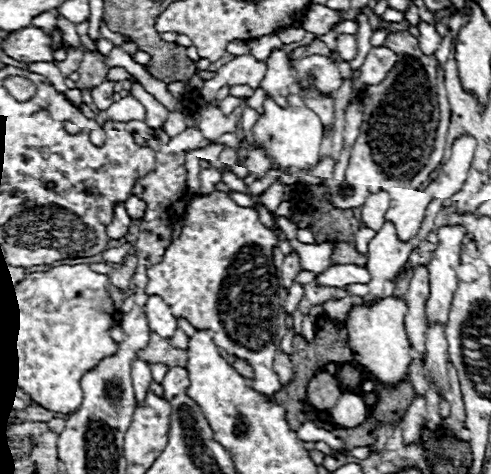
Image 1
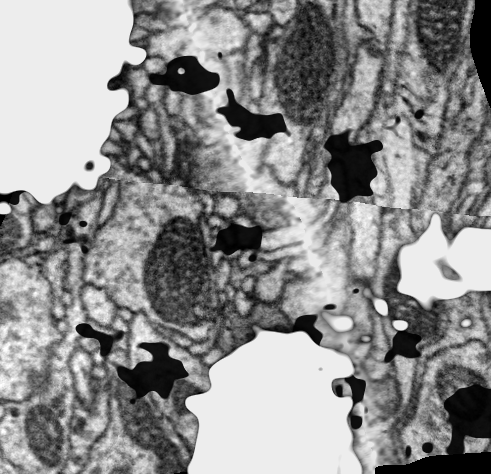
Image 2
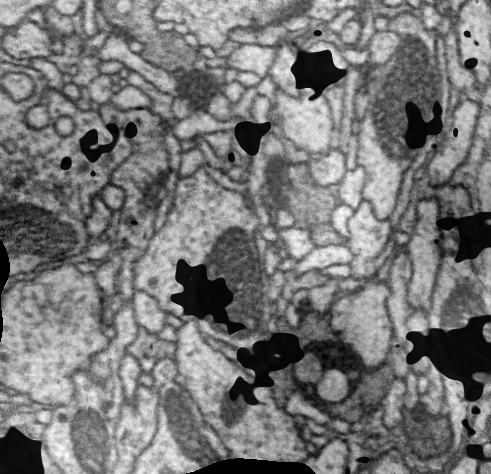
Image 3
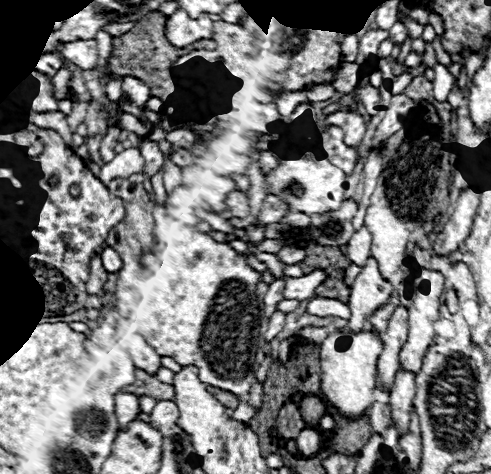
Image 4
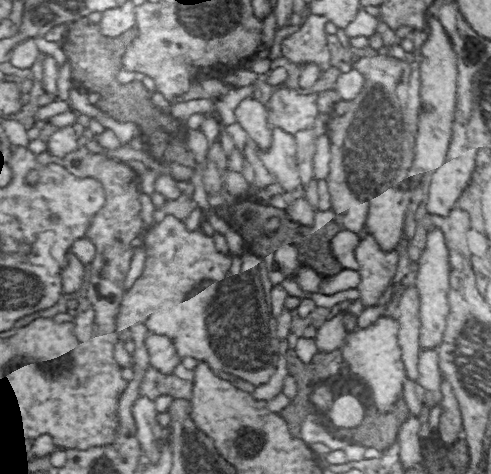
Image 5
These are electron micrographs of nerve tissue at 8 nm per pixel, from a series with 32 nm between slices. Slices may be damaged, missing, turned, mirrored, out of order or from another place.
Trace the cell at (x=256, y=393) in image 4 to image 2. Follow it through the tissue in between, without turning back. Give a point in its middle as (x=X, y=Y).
(x=226, y=341)

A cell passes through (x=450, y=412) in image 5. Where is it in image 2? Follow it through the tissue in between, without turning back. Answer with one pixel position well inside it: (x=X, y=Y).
(x=379, y=365)

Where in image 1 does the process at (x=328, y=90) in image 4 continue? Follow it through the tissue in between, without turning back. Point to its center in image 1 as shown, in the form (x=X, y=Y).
(x=288, y=35)

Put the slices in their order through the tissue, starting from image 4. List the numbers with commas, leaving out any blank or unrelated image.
4, 1, 3, 2, 5

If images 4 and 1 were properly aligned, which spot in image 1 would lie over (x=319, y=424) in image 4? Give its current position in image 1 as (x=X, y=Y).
(x=360, y=390)

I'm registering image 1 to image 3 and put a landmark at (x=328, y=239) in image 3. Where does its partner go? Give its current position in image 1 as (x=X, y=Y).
(x=347, y=258)

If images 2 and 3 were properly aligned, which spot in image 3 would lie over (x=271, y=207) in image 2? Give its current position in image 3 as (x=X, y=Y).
(x=323, y=224)

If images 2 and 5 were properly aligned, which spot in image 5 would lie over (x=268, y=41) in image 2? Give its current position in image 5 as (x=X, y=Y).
(x=333, y=118)

